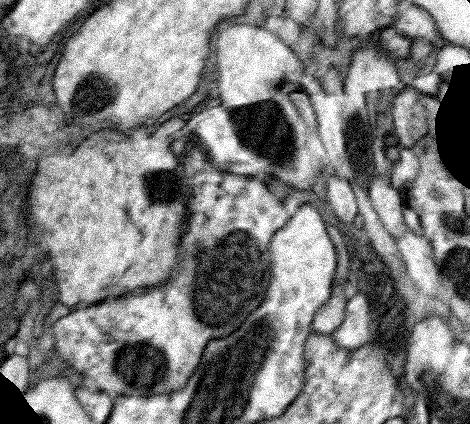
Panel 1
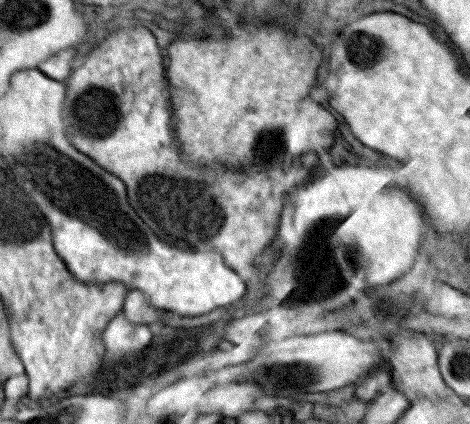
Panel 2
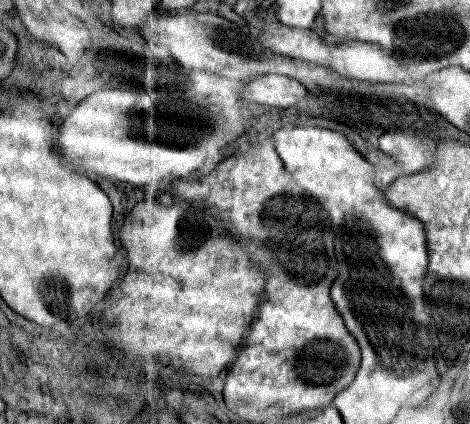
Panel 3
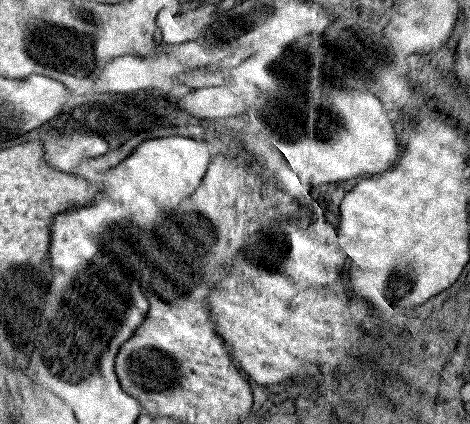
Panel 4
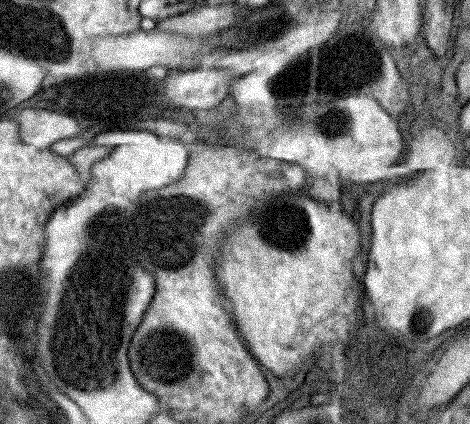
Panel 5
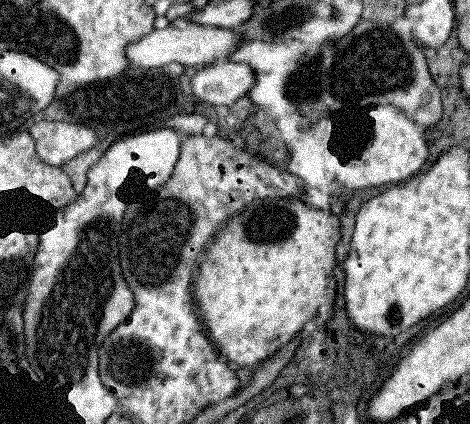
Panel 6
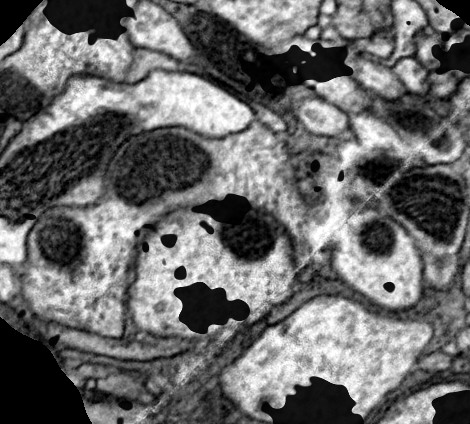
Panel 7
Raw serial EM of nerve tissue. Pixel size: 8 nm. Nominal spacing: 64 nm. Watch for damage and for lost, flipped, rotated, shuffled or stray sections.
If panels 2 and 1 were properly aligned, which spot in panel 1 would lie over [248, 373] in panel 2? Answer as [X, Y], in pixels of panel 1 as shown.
[358, 178]

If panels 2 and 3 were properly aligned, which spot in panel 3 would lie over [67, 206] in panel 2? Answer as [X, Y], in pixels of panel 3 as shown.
[396, 295]

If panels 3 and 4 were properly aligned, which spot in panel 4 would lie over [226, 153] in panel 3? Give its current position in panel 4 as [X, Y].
[256, 171]

